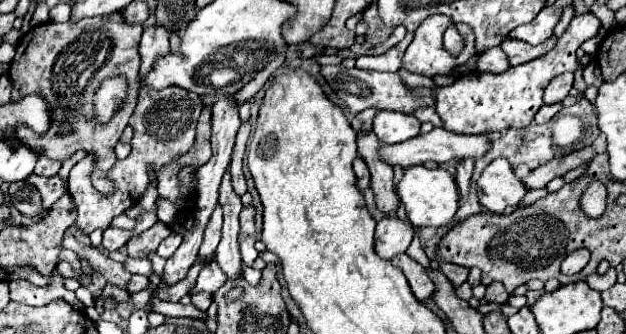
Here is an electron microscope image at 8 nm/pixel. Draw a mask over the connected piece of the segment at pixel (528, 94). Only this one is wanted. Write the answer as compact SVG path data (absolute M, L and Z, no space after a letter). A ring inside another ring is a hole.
M575 16L567 28L567 32L559 38L557 46L533 62L511 66L501 74L483 74L483 72L469 72L461 74L451 86L437 88L433 86L435 98L435 112L443 120L443 128L453 134L489 134L495 130L507 128L525 128L541 108L541 98L547 82L553 76L565 72L581 70L581 62L575 56L575 50L589 38L597 36L601 28L601 20L595 16Z

